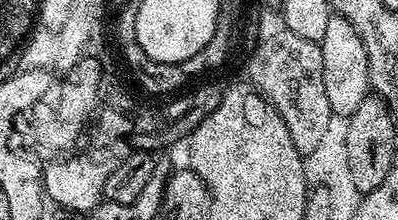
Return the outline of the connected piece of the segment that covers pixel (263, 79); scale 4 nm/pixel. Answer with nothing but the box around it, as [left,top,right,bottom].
[248,29,333,157]

